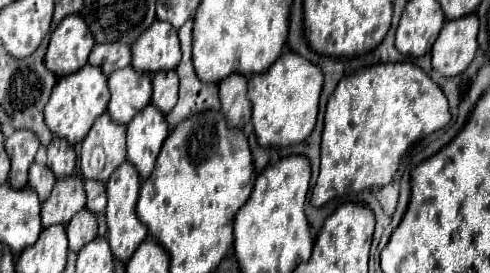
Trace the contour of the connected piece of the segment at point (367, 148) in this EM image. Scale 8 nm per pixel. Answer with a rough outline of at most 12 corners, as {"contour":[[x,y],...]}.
{"contour":[[414,63],[340,79],[310,203],[390,183],[448,121]]}

